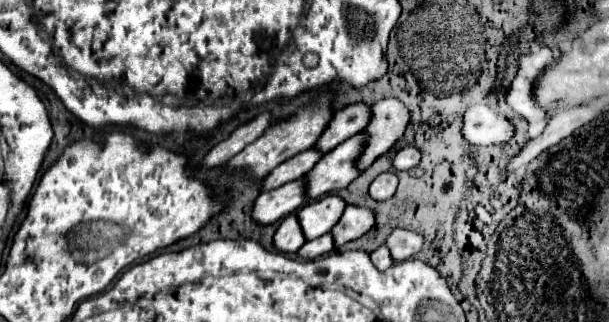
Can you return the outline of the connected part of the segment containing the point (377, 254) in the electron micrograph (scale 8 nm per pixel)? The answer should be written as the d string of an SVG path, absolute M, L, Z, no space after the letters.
M386 245L378 247L376 251L372 251L372 253L370 253L370 259L372 259L372 263L374 263L380 271L388 269L388 267L394 263L394 261L390 259L390 251L388 251L388 247L386 247Z

